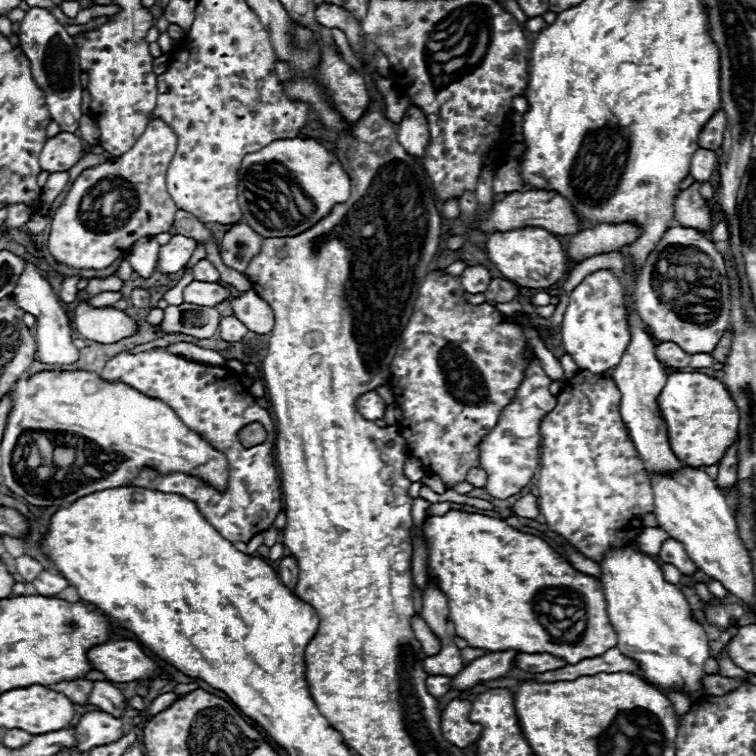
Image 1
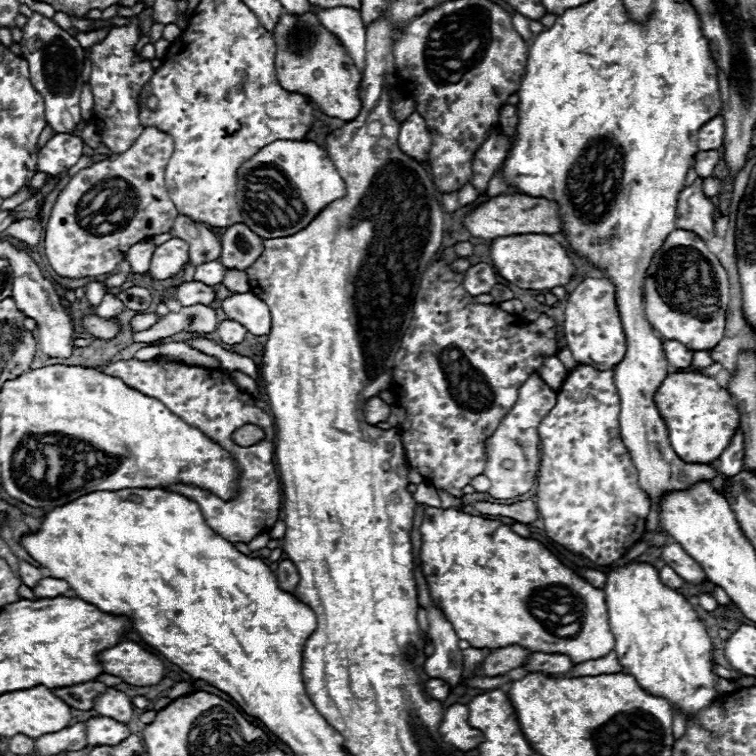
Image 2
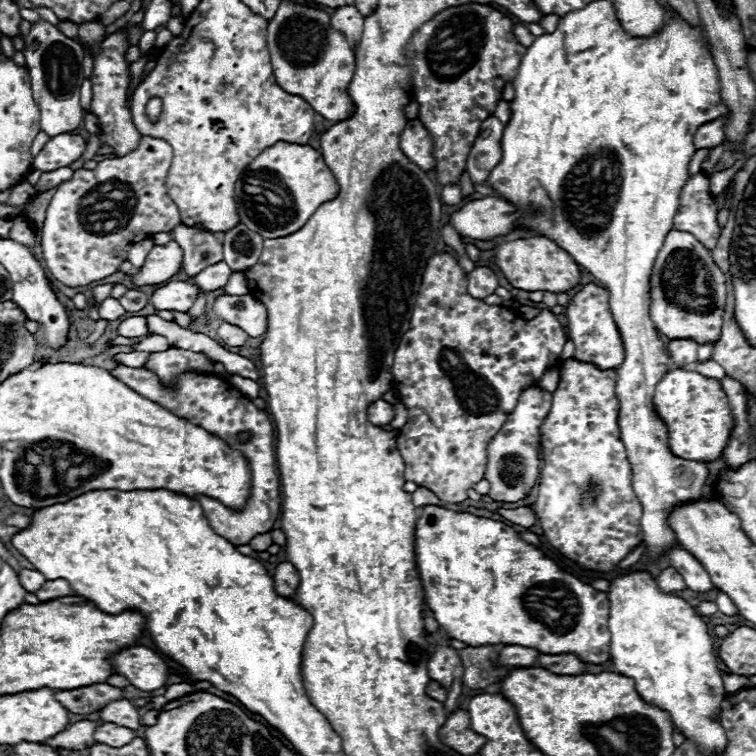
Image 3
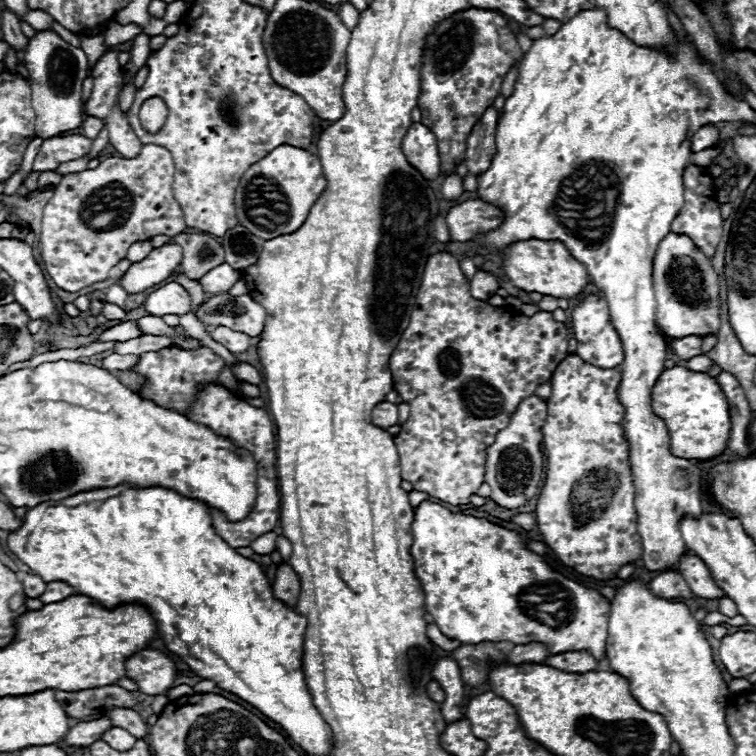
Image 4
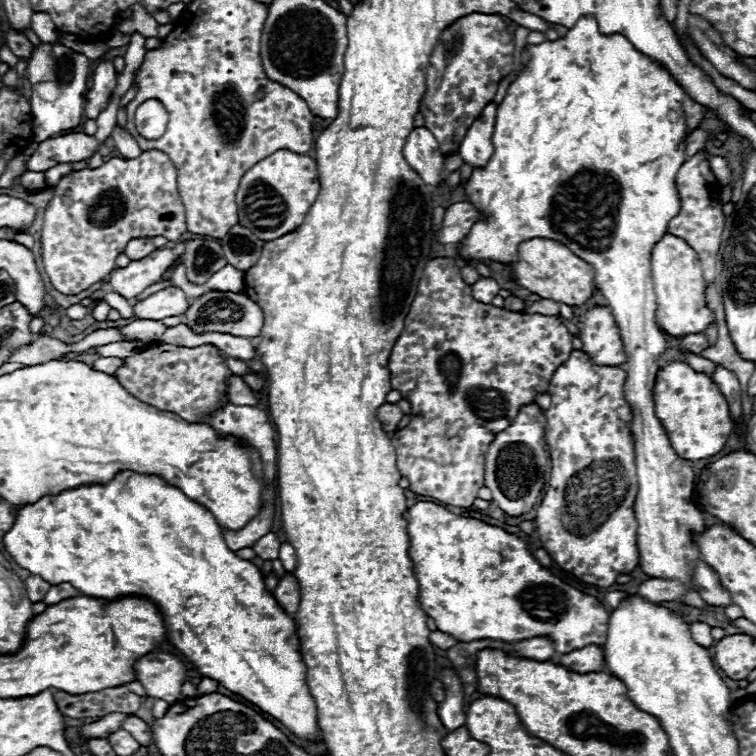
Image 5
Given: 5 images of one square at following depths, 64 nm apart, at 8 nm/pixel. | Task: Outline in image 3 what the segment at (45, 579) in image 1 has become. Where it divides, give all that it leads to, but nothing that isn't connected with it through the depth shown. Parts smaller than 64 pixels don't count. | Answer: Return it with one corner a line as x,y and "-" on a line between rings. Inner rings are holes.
46,580
42,590
36,592
36,596
42,600
42,602
48,602
48,600
56,600
56,598
62,598
62,596
72,596
74,590
70,588
68,582
62,582
62,580

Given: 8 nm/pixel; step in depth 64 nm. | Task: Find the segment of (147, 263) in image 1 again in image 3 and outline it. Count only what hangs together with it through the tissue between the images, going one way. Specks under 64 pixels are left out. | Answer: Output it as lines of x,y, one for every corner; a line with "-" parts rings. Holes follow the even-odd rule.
148,238
148,240
142,240
142,242
136,242
130,250
128,250
128,262
138,270
138,268
142,268
142,264
144,264
144,260
146,260
146,256
148,256
148,252
152,250
152,240

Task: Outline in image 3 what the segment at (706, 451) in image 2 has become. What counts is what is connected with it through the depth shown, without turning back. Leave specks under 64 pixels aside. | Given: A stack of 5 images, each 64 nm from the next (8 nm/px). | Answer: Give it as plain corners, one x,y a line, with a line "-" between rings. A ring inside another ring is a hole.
672,370
656,386
654,408
668,428
674,456
696,462
712,462
722,456
734,430
734,416
726,392
716,378
706,378
690,370

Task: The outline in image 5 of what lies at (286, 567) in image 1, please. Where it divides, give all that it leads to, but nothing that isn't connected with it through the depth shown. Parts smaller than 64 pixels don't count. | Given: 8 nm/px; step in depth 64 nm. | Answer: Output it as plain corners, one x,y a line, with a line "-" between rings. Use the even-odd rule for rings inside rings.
286,572
278,580
278,586
274,590
274,598
276,598
276,602
288,614
294,614
298,610
298,604
300,604
300,586
298,586
298,580
296,580
296,576
292,572

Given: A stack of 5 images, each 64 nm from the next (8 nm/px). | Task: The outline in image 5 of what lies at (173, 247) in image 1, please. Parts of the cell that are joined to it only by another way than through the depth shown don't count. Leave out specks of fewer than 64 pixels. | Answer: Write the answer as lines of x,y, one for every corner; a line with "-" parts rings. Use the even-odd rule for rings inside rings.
176,244
174,248
158,248
142,260
130,262
126,268
118,268
108,284
114,292
122,294
126,300
136,298
142,290
162,280
164,272
184,254
184,244

